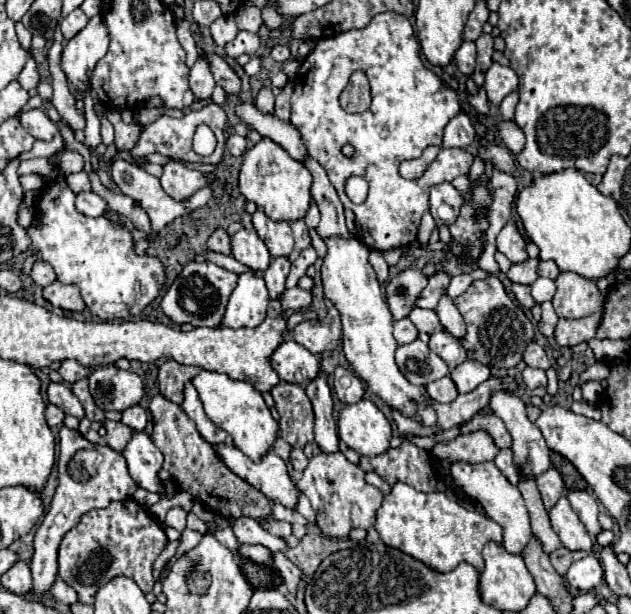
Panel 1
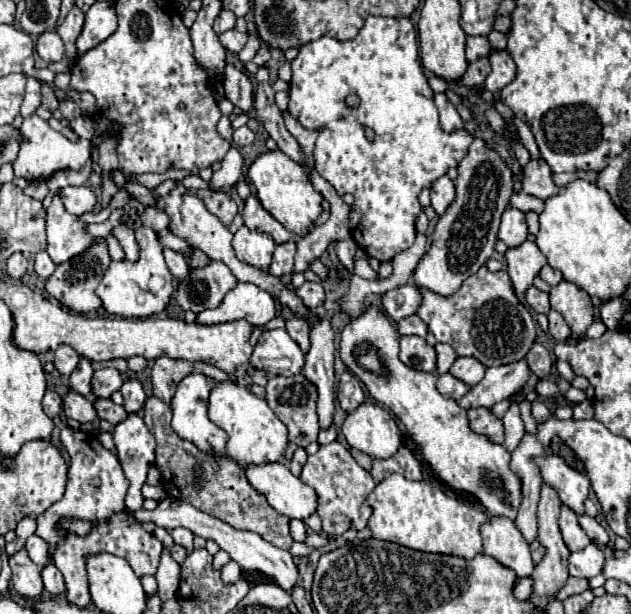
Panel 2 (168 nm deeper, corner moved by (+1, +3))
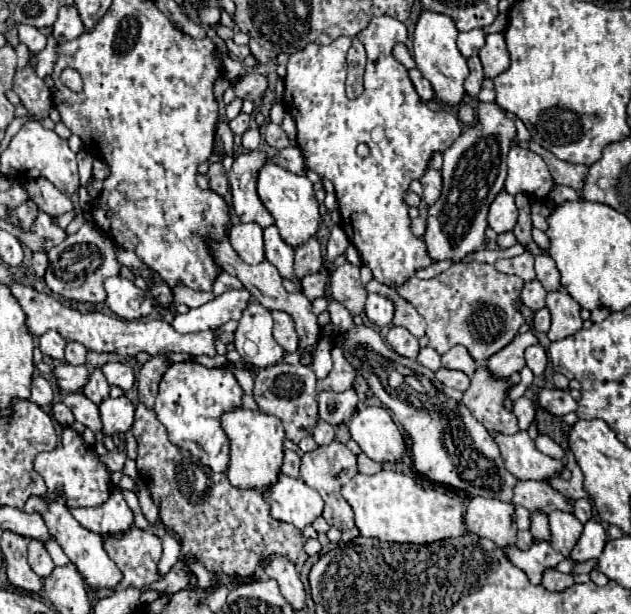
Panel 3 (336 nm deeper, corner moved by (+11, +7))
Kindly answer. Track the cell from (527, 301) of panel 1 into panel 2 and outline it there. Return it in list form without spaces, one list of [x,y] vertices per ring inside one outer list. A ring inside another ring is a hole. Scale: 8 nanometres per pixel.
[[[535,286],[527,288],[527,292],[525,292],[525,300],[527,300],[527,304],[529,304],[535,312],[543,312],[543,314],[547,314],[549,308],[551,308],[551,306],[549,306],[549,294],[537,290]]]

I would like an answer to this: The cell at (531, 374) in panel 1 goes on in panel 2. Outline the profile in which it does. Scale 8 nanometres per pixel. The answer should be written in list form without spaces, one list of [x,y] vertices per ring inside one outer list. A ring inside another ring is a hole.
[[[537,380],[535,390],[537,390],[537,394],[543,396],[543,398],[553,398],[555,394],[559,394],[555,382],[551,382],[551,380]]]

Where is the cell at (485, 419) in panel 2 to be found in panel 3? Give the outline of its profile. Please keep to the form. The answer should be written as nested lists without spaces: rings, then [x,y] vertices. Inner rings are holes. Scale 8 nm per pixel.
[[[479,366],[471,376],[471,386],[463,392],[463,404],[489,432],[515,434],[519,432],[517,418],[503,404],[511,386],[509,378],[495,378],[485,366]]]

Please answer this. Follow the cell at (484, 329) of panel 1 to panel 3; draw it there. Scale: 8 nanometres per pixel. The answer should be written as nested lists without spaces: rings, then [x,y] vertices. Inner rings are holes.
[[[469,262],[453,264],[431,280],[411,278],[397,292],[427,320],[427,338],[435,352],[445,354],[455,344],[463,344],[473,360],[483,364],[517,336],[523,322],[529,324],[533,318],[533,312],[519,300],[521,286],[519,276],[501,274],[485,262]]]

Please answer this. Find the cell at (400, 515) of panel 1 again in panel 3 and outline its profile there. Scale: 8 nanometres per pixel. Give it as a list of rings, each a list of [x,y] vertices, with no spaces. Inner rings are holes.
[[[383,468],[373,476],[357,474],[341,488],[341,494],[355,512],[355,526],[369,538],[397,544],[429,544],[463,534],[465,507],[461,498],[423,486],[393,468]]]

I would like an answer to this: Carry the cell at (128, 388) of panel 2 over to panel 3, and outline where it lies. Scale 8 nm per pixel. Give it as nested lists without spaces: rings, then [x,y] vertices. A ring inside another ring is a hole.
[[[107,362],[103,364],[103,374],[109,384],[115,384],[123,390],[129,390],[133,386],[133,370],[121,362]]]

